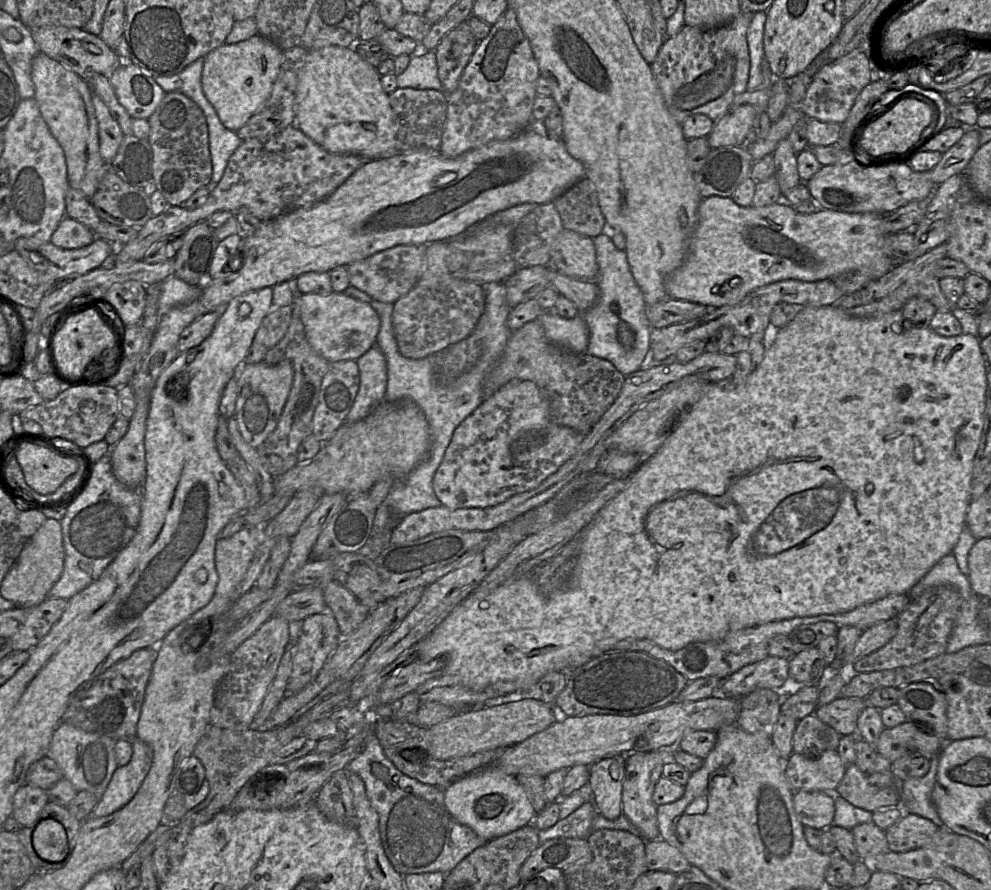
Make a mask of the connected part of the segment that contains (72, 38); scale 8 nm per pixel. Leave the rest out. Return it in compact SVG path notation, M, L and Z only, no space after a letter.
M44 26L31 30L31 34L40 52L58 61L84 80L88 80L95 73L109 75L121 65L121 59L114 49L99 36L84 29Z

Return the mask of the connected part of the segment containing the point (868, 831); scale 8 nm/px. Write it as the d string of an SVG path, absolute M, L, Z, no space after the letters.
M873 822L856 825L851 830L860 860L870 862L888 849L885 831Z

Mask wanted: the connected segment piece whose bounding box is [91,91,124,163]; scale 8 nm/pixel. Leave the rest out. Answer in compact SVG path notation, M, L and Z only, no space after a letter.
M92 91L91 100L98 124L99 151L106 163L111 163L117 154L124 134L118 122L111 116L103 100Z

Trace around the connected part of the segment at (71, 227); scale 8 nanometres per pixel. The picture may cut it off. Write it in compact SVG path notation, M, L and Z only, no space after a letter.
M64 216L51 236L51 243L64 249L78 249L91 244L96 236L77 220Z

